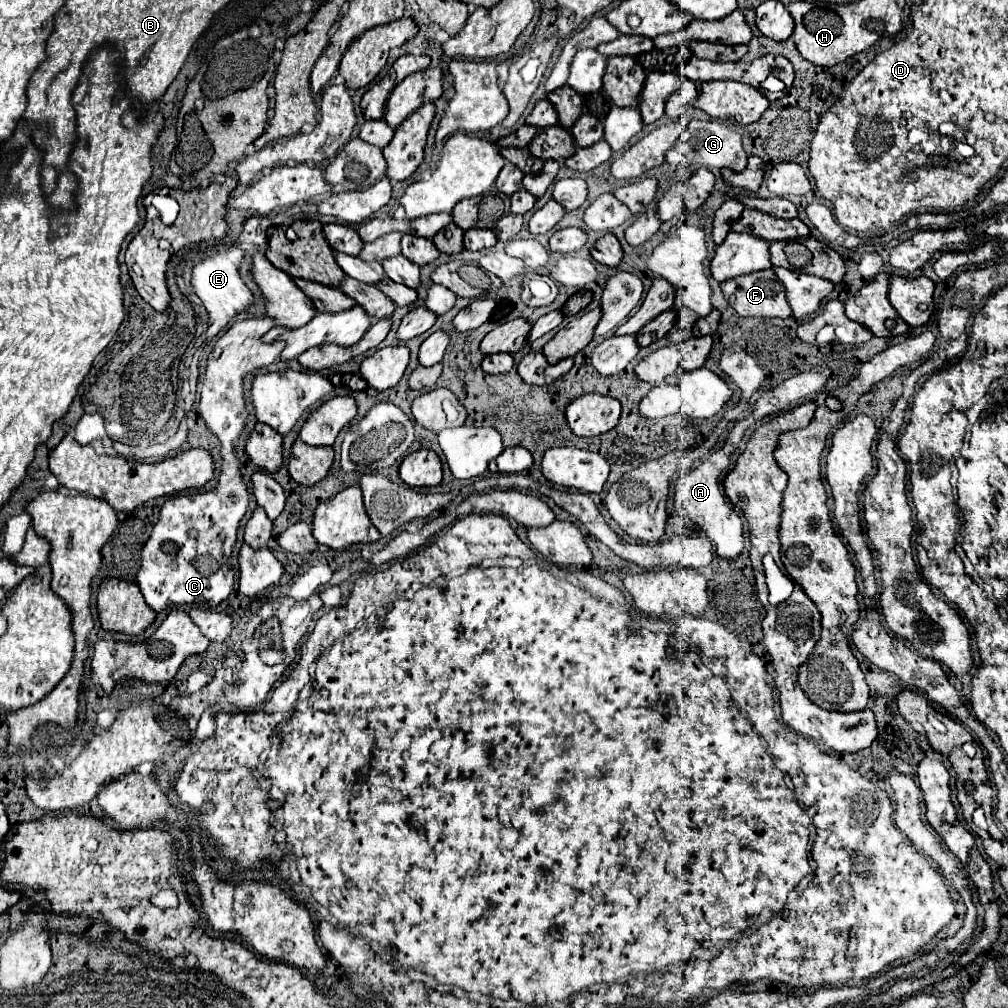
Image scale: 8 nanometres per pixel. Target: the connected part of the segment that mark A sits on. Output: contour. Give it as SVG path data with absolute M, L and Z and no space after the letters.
M769 414L751 415L749 419L743 419L735 422L733 429L725 442L724 449L720 449L718 453L714 453L710 459L706 459L700 467L696 467L694 471L682 475L677 479L675 484L675 499L686 509L686 514L708 537L710 541L716 543L716 553L722 559L736 559L742 549L744 549L744 535L742 535L742 519L738 517L738 513L734 511L734 505L730 503L730 499L724 493L722 481L728 475L730 467L732 467L732 453L736 451L740 441L742 440L746 430L749 428L753 420L763 418Z

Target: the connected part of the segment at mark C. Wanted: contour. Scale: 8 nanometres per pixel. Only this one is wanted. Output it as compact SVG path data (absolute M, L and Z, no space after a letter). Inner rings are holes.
M224 443L222 451L224 463L216 489L198 495L178 495L162 505L160 519L142 547L142 563L136 575L146 605L154 613L172 607L204 607L190 609L190 617L208 641L224 641L232 633L232 619L226 613L208 609L218 607L232 593L234 569L230 557L240 521L248 509L248 491L240 471L242 463L232 451L232 443Z

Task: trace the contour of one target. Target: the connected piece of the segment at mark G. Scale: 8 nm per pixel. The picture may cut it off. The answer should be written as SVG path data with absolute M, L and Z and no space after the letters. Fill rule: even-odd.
M690 121L684 135L676 141L674 149L666 155L668 163L674 163L674 153L684 163L694 163L694 165L700 165L706 169L724 169L726 167L726 169L740 173L740 171L744 171L744 167L748 163L748 155L742 147L740 133L732 131L728 125L724 125L720 121Z

